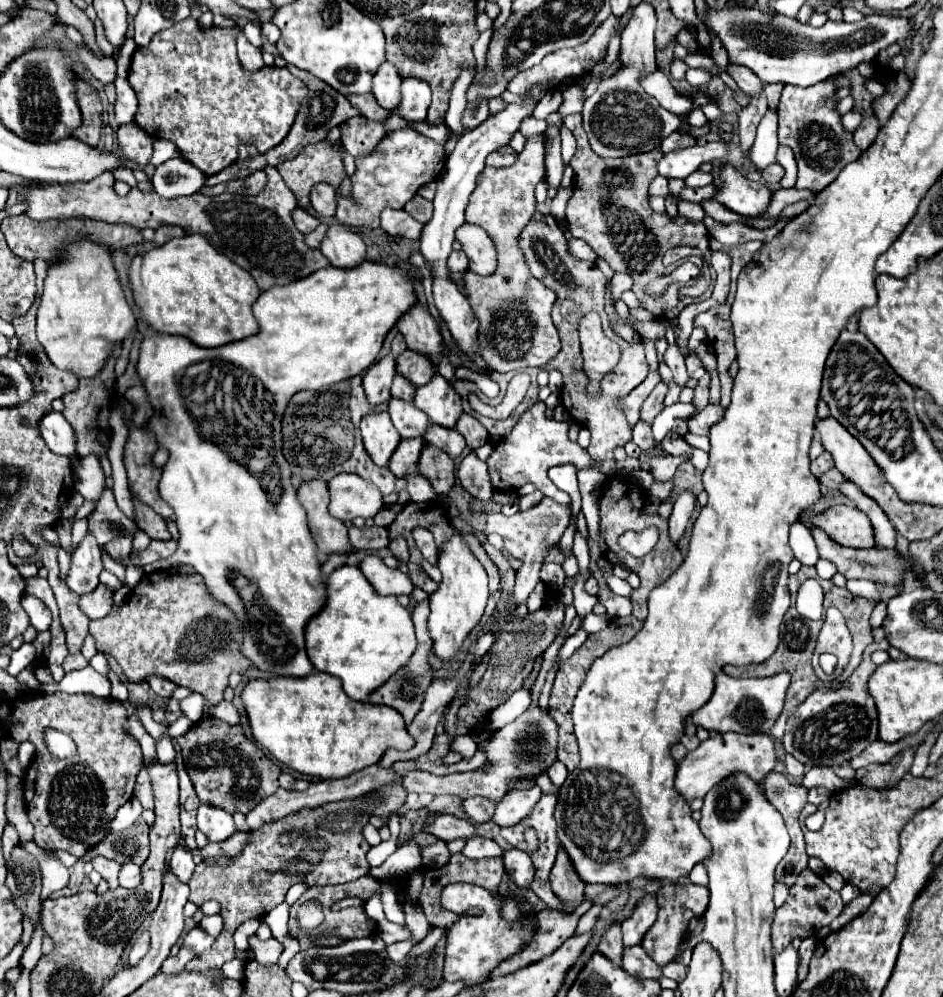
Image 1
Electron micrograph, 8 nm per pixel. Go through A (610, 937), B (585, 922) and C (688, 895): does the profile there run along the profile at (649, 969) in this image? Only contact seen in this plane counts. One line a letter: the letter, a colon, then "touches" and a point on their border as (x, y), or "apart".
A: touches (621, 956)
B: apart
C: touches (649, 956)

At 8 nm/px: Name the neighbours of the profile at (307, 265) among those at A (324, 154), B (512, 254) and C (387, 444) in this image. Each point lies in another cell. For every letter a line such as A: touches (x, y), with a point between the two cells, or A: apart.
A: touches (286, 185)
B: apart
C: apart

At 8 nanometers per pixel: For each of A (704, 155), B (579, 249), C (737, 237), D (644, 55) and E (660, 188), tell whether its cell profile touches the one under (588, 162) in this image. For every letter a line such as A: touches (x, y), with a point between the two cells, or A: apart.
A: touches (658, 163)
B: touches (587, 243)
C: touches (706, 228)
D: touches (610, 157)
E: touches (649, 184)

